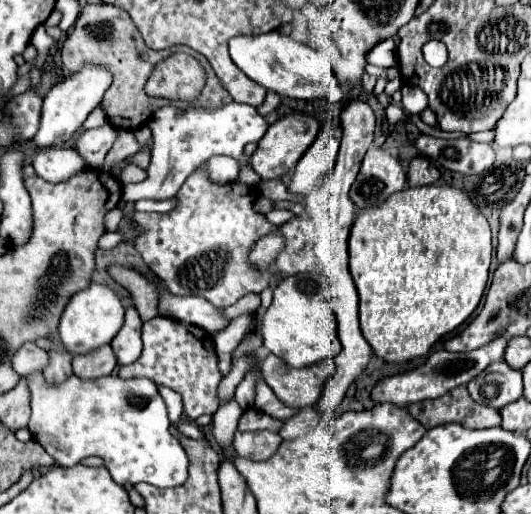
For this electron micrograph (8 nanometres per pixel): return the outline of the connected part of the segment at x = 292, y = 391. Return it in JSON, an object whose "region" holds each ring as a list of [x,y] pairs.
{"region":[[[268,355],[260,363],[260,371],[262,379],[282,403],[302,409],[318,403],[324,383],[334,373],[334,359],[326,359],[302,369],[292,369],[286,367],[282,359]]]}

